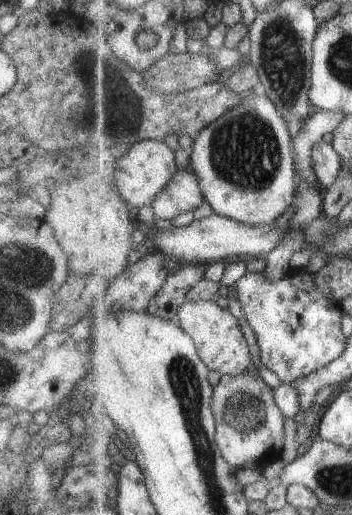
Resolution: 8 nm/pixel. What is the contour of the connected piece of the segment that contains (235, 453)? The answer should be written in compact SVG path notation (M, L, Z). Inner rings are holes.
M246 372L239 376L222 375L214 387L212 408L218 422L217 442L223 456L236 471L253 468L263 471L281 458L285 446L285 415L275 402L274 388L255 374Z

